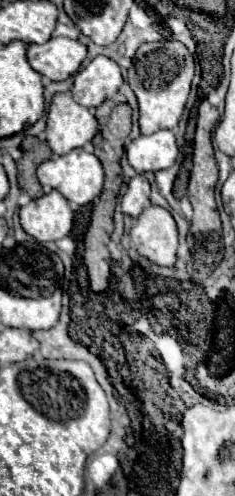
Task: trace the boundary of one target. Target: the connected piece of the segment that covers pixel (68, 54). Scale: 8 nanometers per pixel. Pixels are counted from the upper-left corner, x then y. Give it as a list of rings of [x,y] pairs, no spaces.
[[[51,38],[45,44],[31,44],[27,58],[33,70],[49,80],[67,80],[87,56],[87,46],[71,38]]]

